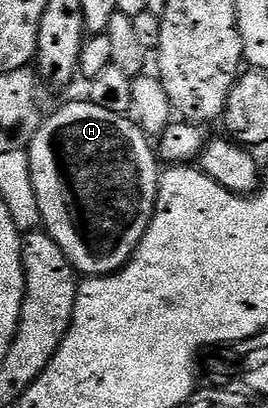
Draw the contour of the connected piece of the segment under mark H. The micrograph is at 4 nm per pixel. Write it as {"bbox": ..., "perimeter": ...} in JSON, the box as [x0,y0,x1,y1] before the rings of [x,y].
{"bbox":[28,100,162,276],"perimeter":[[[81,100],[66,103],[49,118],[47,115],[28,143],[30,180],[34,184],[43,229],[62,248],[77,275],[99,276],[121,270],[132,259],[132,253],[152,222],[162,166],[153,143],[151,146],[148,142],[151,142],[149,135],[131,117],[106,112],[98,104]]]}

